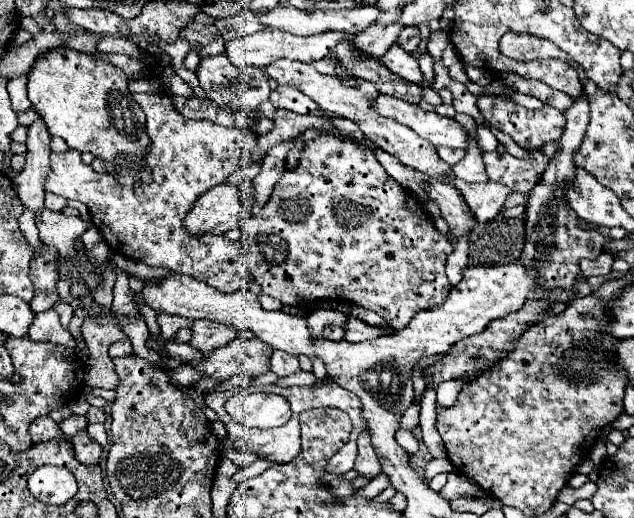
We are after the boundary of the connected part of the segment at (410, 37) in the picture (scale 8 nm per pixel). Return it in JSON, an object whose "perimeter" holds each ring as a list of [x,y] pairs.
{"perimeter":[[[406,26],[402,32],[400,32],[400,36],[398,36],[398,44],[400,44],[400,48],[402,50],[406,50],[406,52],[414,52],[416,48],[418,48],[418,44],[420,44],[420,30],[414,26]]]}

